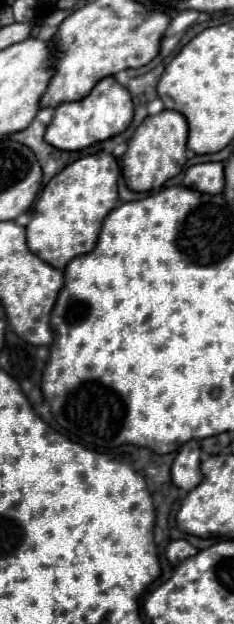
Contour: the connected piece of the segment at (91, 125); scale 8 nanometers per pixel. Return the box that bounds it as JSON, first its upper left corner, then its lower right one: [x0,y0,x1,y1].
[44,77,132,151]

